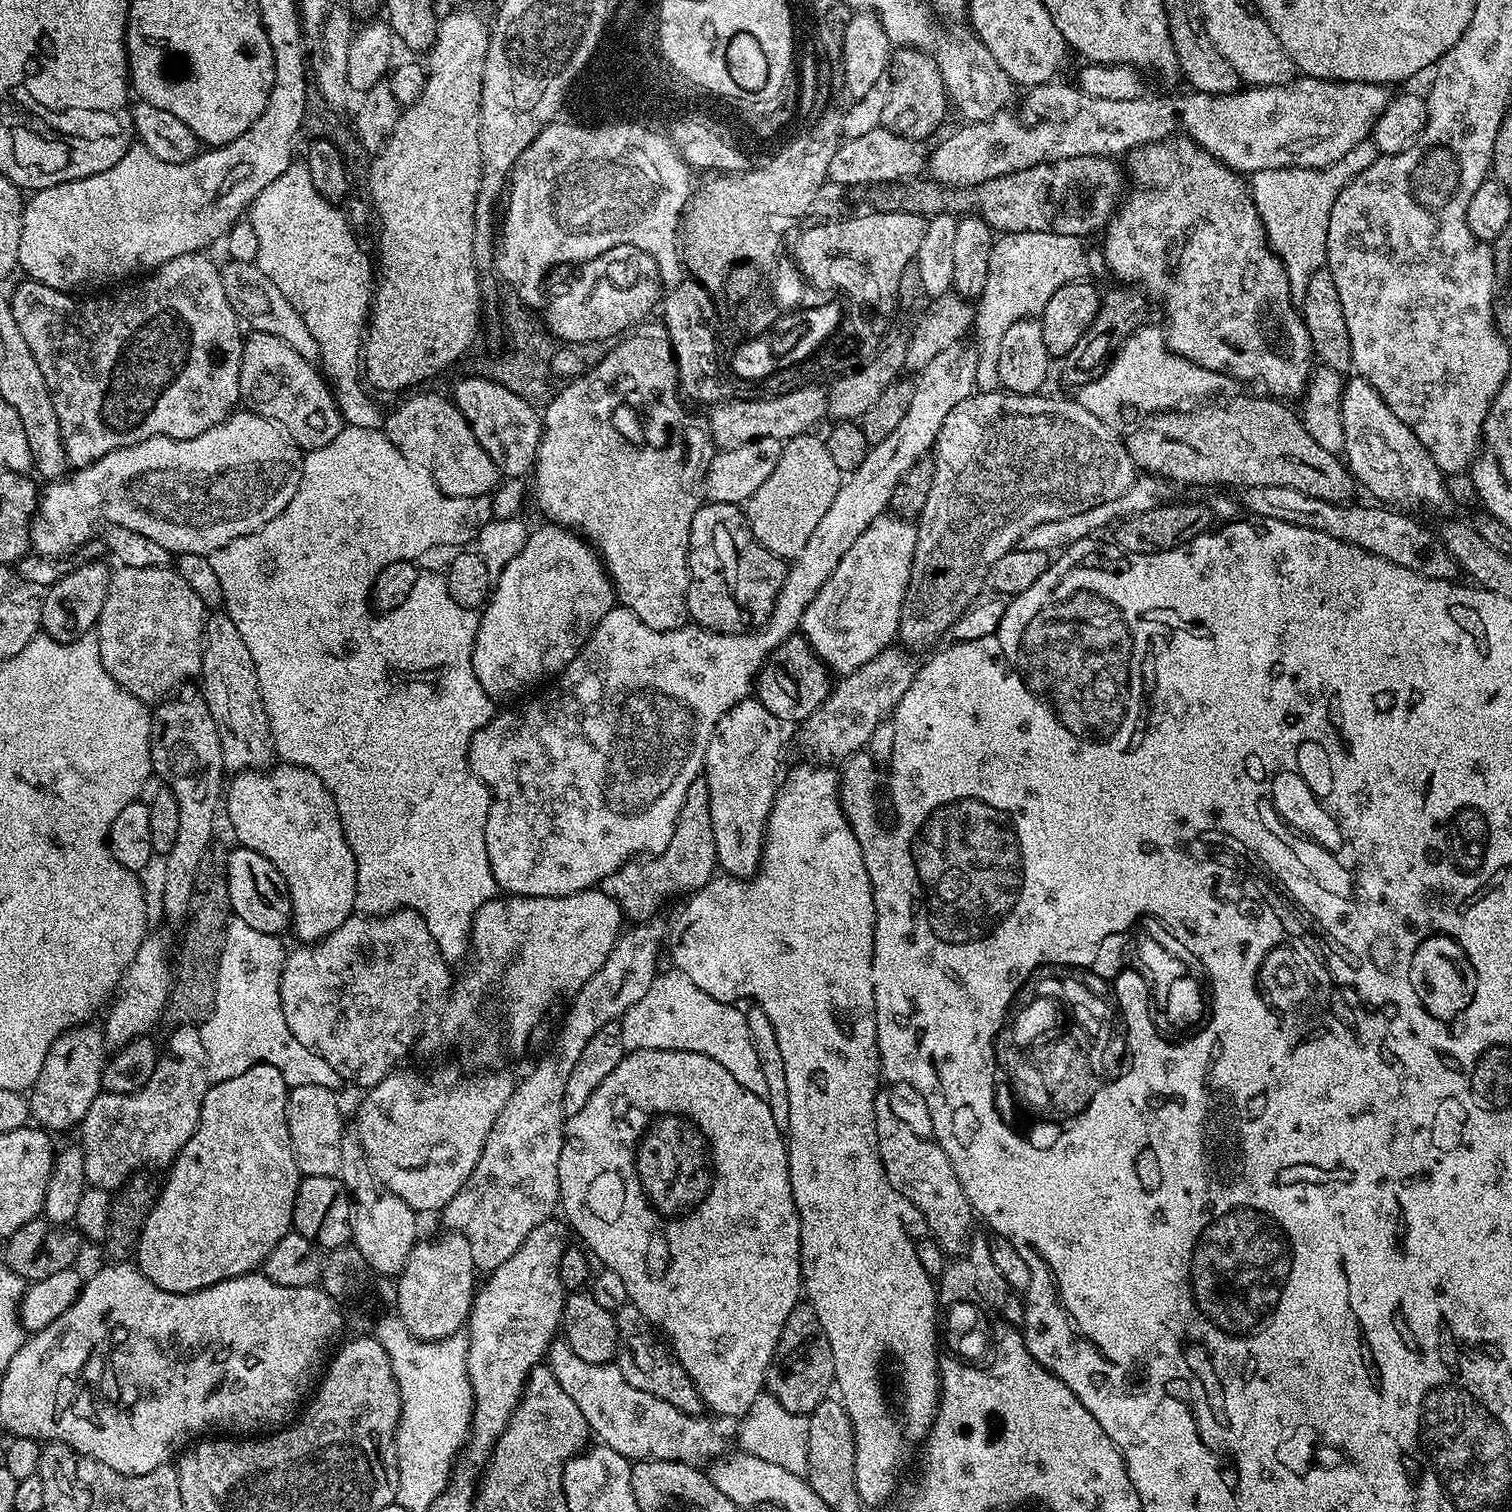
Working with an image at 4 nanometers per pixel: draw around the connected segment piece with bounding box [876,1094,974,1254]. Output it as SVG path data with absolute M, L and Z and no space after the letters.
M884 1094L876 1097L876 1133L884 1173L897 1197L914 1202L914 1206L926 1214L929 1233L943 1246L945 1253L959 1253L970 1239L974 1213L964 1188L958 1182L958 1174L954 1174L954 1166L950 1166L950 1158L935 1139L919 1136L892 1109Z

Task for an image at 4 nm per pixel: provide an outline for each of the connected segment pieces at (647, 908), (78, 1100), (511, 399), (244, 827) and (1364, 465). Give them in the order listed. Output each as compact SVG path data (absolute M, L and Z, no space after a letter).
M701 774L694 778L694 782L690 782L690 790L686 790L686 802L682 802L682 810L676 819L676 829L670 838L670 846L666 846L666 850L662 850L657 856L629 860L618 870L614 870L614 874L602 878L598 887L600 891L605 892L607 896L618 902L620 911L629 921L643 922L653 919L659 913L656 911L667 900L672 900L675 896L680 895L683 897L685 894L697 892L699 888L705 888L717 868L714 822L710 822L710 787L707 785L707 778Z
M95 1023L78 1024L69 1028L50 1046L46 1062L42 1062L42 1074L33 1082L28 1096L31 1119L49 1133L75 1129L86 1118L90 1102L100 1095L100 1079L106 1059L104 1033Z
M468 376L450 392L451 399L466 418L474 438L490 454L494 466L504 478L524 478L533 471L540 439L544 434L544 421L537 405L526 402L504 384L484 376Z
M280 762L277 765L277 768L269 767L267 770L237 772L227 781L226 808L228 804L228 820L232 823L233 834L240 839L237 841L243 847L262 854L262 858L270 858L270 862L274 862L278 874L282 874L282 878L288 887L290 902L292 903L292 922L290 928L291 931L296 931L296 936L300 939L297 941L315 942L321 940L323 936L329 936L334 930L338 930L338 926L342 926L342 922L346 922L346 918L350 918L357 911L356 883L358 882L358 874L356 873L356 859L350 850L350 842L346 838L342 822L338 818L338 810L334 806L334 798L330 794L330 790L326 790L326 786L322 786L322 778L318 778L318 774L314 774L309 768L299 768L296 764Z
M1359 374L1353 377L1344 385L1344 403L1340 405L1344 431L1342 456L1359 487L1388 506L1404 506L1400 504L1417 500L1428 508L1451 507L1445 473L1440 471L1426 446L1422 446L1410 426L1406 426L1390 406L1386 406L1368 380Z

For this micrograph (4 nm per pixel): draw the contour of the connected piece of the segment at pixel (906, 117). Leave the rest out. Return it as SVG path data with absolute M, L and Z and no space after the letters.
M897 47L890 61L890 102L882 114L883 127L902 134L911 140L927 141L944 120L944 111L950 108L948 93L944 91L942 74L935 59L918 48Z

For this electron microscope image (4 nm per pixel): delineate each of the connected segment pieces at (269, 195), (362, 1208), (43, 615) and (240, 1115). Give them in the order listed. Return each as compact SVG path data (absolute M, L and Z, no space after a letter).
M293 162L258 194L251 206L250 219L258 234L258 254L254 263L278 290L282 290L282 294L286 294L286 302L298 310L302 322L306 322L306 330L314 334L320 351L319 363L334 385L343 423L353 428L380 428L385 413L380 412L379 406L368 397L369 389L362 379L362 341L374 299L374 264L360 249L347 218L336 208L339 207L333 201L314 190L307 163Z
M380 1190L377 1196L368 1192L352 1209L351 1243L361 1252L362 1258L375 1275L377 1272L380 1276L399 1277L406 1266L406 1258L410 1258L410 1250L418 1243L416 1220L418 1213L406 1206L406 1202L393 1192Z
M92 560L89 564L69 567L63 576L58 577L52 584L47 585L45 596L40 600L40 627L43 635L60 644L68 644L79 636L87 636L95 629L102 614L102 606L106 606L106 594L112 581L112 572L100 560Z
M255 1064L250 1066L250 1070L238 1074L238 1078L217 1079L209 1087L202 1102L198 1126L190 1138L190 1142L186 1142L186 1146L182 1146L182 1150L167 1169L168 1181L163 1181L160 1194L156 1198L156 1205L152 1207L152 1212L146 1218L140 1231L140 1241L136 1247L134 1263L143 1276L150 1278L150 1282L154 1282L154 1286L158 1286L162 1290L186 1294L209 1288L235 1276L255 1273L263 1265L264 1259L270 1254L270 1250L274 1250L274 1246L278 1246L281 1238L290 1231L294 1198L302 1177L294 1162L290 1130L286 1126L286 1102L289 1091L288 1084L282 1078L278 1066L270 1066L269 1064Z

